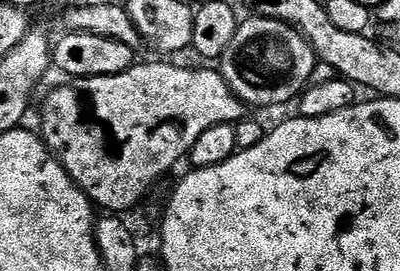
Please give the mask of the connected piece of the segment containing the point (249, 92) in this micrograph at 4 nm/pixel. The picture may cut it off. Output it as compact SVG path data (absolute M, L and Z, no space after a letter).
M251 16L239 24L228 51L220 58L220 72L228 87L247 106L286 105L311 84L316 58L310 42L298 30L272 19Z

